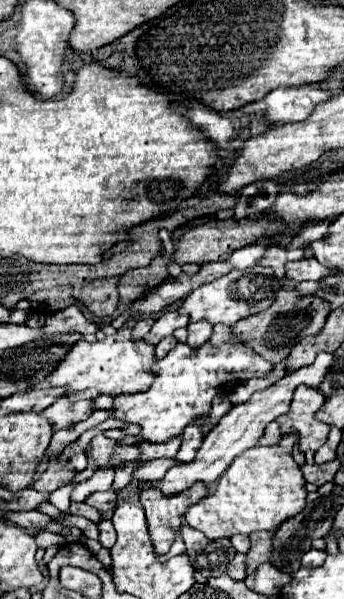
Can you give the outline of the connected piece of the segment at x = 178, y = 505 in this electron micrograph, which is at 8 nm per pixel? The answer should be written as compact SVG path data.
M193 485L193 489L187 489L187 493L173 497L161 495L157 487L147 487L141 491L141 505L145 509L149 535L159 555L165 555L173 545L187 507L207 497L207 493L209 489L205 485Z

